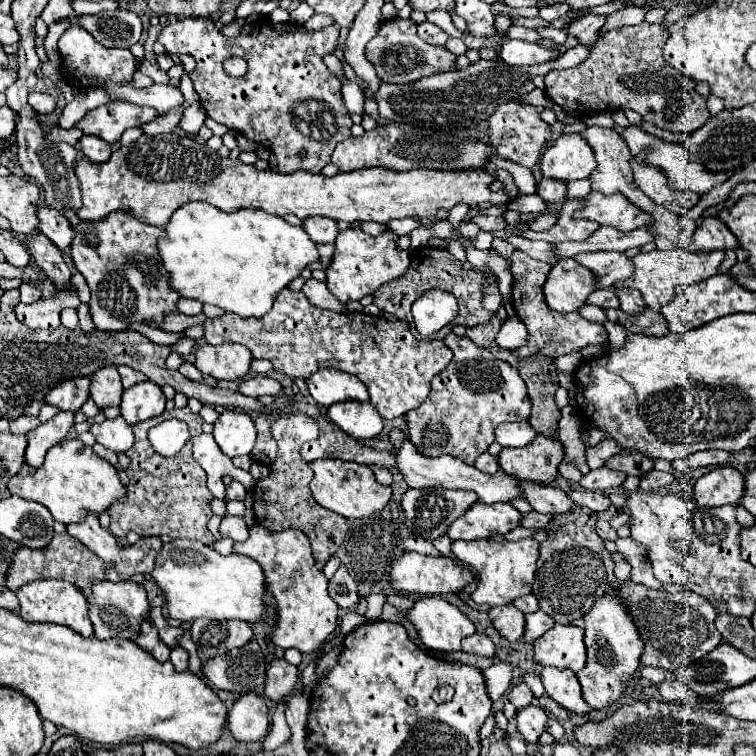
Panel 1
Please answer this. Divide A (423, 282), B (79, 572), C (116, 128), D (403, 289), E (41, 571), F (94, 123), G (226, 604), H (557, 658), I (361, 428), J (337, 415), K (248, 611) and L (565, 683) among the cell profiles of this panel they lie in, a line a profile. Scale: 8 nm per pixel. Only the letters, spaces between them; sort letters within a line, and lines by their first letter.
A D
B E
C F
G K
H
I J
L

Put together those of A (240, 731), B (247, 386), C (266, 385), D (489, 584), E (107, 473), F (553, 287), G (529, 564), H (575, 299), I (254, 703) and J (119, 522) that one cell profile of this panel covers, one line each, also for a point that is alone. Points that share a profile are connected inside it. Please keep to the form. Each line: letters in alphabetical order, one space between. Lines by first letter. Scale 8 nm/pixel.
A I
B C
D G
E
F H
J

